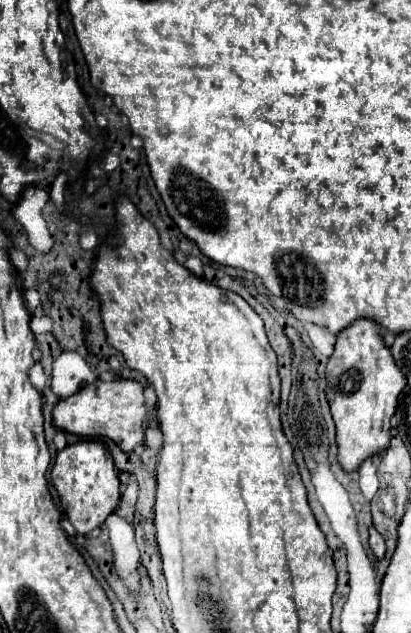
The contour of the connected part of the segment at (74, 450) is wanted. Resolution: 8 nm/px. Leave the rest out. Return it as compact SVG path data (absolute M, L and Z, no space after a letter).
M83 440L69 444L55 458L51 470L53 486L59 494L61 508L71 520L77 534L89 534L91 530L103 526L107 516L117 508L119 502L119 476L107 448L97 440Z

